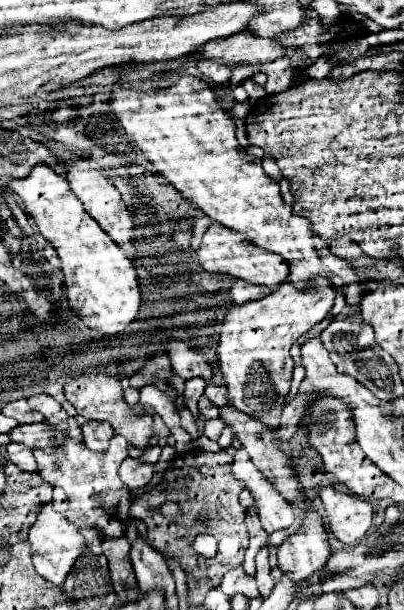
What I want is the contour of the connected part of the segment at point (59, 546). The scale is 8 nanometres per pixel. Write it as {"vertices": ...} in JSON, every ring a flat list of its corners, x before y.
{"vertices":[[52,502,40,506,38,518,30,526,28,540,30,540,30,546,32,546,32,560,34,560,36,572,56,586,60,586,64,582,64,578,72,570,74,560,84,552,84,546,86,546,78,528,72,522,68,522,60,512,56,512]]}

